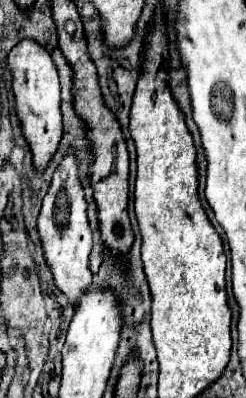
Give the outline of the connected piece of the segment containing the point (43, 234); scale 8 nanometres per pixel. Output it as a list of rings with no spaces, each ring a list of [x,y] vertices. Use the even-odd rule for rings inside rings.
[[[74,155],[64,157],[64,163],[60,163],[60,167],[52,177],[50,189],[42,203],[42,211],[38,215],[38,235],[46,265],[50,267],[54,277],[54,285],[66,295],[68,303],[76,307],[76,301],[80,301],[80,293],[84,293],[84,289],[88,289],[88,285],[92,283],[92,273],[88,267],[88,255],[92,249],[92,231],[86,217],[84,189],[78,179]]]

